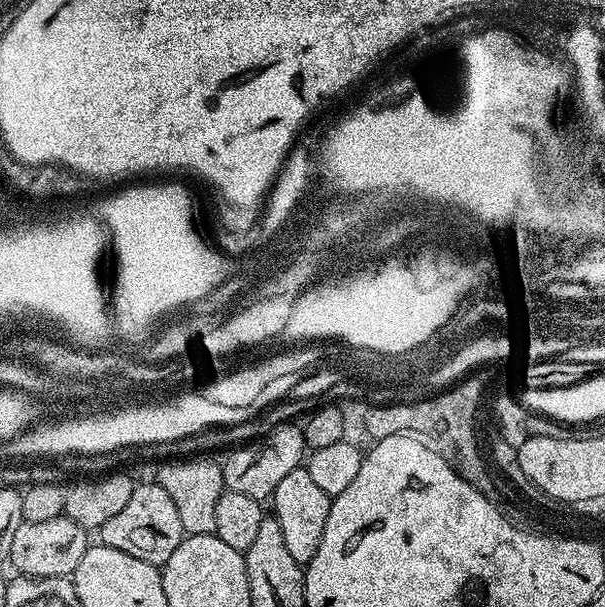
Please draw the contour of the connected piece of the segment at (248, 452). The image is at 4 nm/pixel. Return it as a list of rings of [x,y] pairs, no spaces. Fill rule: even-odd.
[[[299,423],[283,424],[261,440],[239,445],[223,457],[220,469],[224,475],[224,487],[229,492],[246,494],[246,498],[264,502],[271,497],[272,491],[290,474],[290,470],[301,467],[306,460],[304,430]],[[228,456],[228,457],[227,457]]]

